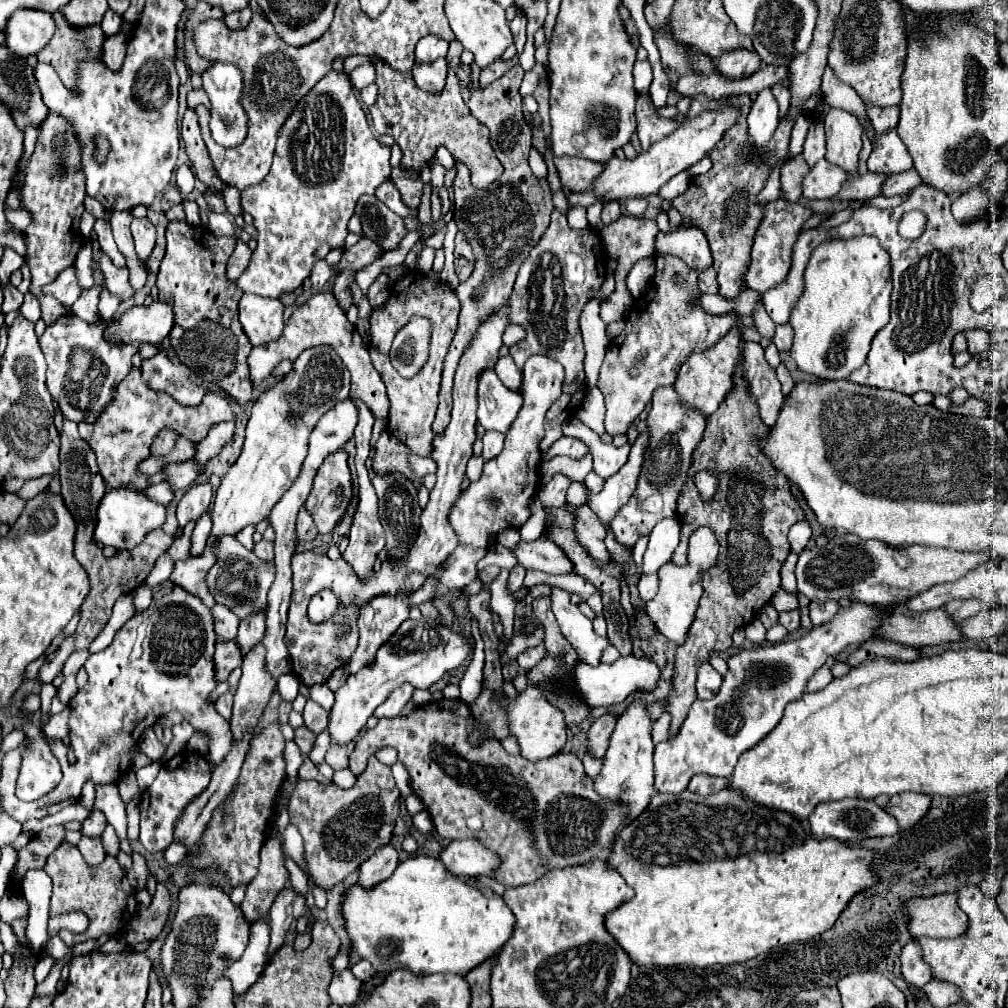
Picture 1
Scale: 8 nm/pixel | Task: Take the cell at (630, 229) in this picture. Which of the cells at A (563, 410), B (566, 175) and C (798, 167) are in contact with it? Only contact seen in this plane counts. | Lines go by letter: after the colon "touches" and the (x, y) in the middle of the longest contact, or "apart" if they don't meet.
A: touches (602, 244)
B: apart
C: apart

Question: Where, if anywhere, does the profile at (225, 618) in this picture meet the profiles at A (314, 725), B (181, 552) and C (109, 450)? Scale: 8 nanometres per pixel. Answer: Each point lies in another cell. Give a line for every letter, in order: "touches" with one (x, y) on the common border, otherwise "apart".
A: apart
B: apart
C: apart

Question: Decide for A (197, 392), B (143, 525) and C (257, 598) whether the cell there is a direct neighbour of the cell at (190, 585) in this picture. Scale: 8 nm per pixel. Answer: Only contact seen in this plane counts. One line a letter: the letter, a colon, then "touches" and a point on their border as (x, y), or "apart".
A: apart
B: apart
C: touches (207, 575)

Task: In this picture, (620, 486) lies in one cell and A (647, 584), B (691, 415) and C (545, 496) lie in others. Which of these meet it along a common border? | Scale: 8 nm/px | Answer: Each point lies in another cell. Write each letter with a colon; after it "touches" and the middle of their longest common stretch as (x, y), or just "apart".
A: apart
B: touches (637, 479)
C: apart

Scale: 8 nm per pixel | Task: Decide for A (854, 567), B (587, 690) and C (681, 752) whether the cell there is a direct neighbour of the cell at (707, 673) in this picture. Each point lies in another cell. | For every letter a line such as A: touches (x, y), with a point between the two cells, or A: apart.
A: apart
B: apart
C: touches (714, 692)

